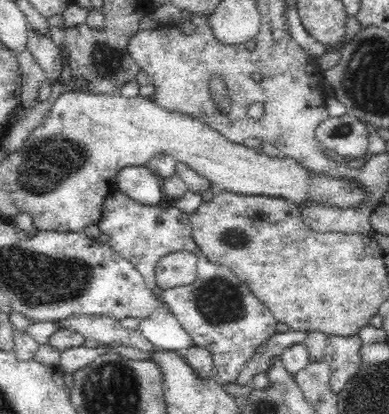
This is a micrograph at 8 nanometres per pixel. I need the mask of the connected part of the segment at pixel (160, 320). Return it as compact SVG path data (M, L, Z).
M169 309L153 311L151 317L141 319L139 329L145 339L163 351L187 351L191 347L191 337L179 323L179 319Z

